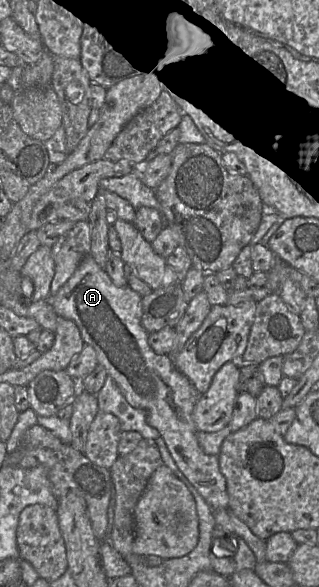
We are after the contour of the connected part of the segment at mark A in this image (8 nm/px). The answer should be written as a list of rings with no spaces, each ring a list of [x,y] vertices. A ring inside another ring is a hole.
[[[88,254],[82,259],[70,279],[55,295],[50,295],[47,301],[59,317],[69,319],[78,326],[84,343],[95,349],[98,364],[105,367],[127,402],[134,408],[145,411],[147,423],[159,431],[180,471],[212,510],[227,509],[229,496],[226,479],[220,471],[218,456],[206,454],[197,439],[198,430],[193,420],[193,410],[201,394],[177,369],[169,355],[156,354],[148,344],[149,333],[142,326],[142,296],[129,286],[114,285],[105,269],[102,269]]]

